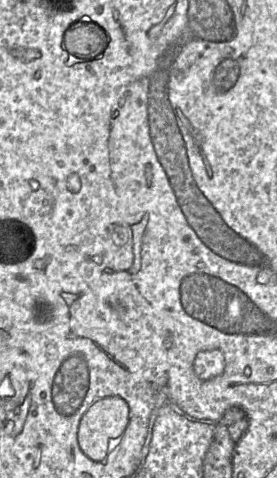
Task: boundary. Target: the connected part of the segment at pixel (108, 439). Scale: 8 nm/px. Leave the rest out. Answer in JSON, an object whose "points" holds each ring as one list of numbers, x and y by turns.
{"points":[[118,396,102,398,82,416,77,439,82,452,94,461,102,461,118,445,129,422,127,402]]}

